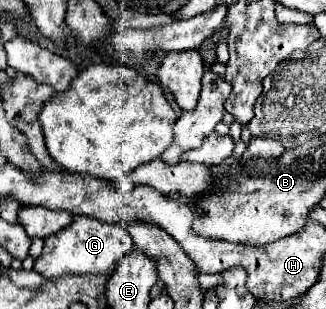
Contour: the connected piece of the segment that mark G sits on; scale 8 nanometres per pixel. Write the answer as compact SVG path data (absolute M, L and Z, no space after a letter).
M75 216L69 228L59 230L45 238L41 256L35 260L39 274L49 280L61 276L111 276L117 268L121 256L129 250L129 232L119 224L103 224L101 220L89 216Z

